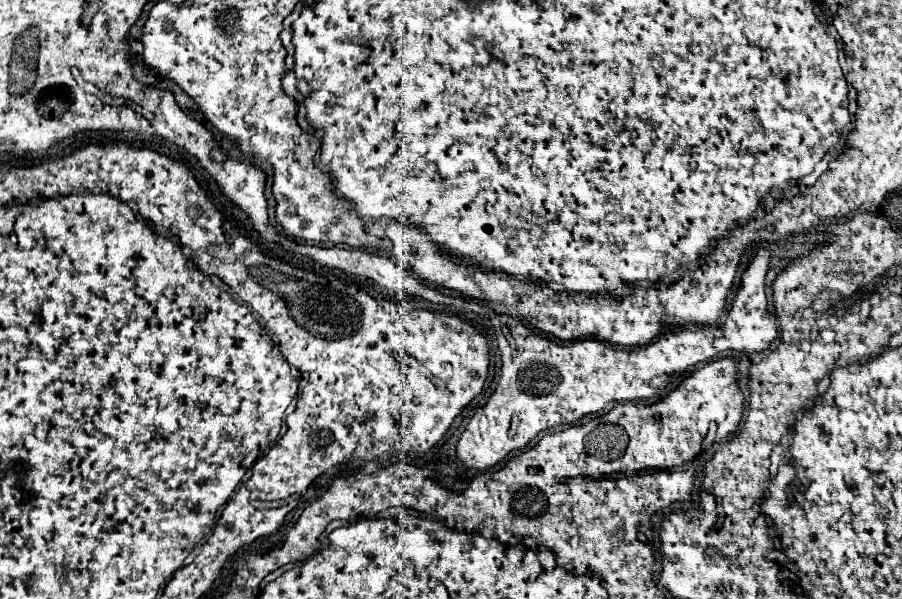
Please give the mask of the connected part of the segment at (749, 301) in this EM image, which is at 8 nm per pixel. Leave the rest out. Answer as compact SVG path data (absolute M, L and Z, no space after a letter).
M760 249L756 253L754 261L748 265L746 273L742 275L742 285L736 293L734 307L728 311L728 319L722 323L722 327L702 327L696 331L682 329L682 331L664 333L658 341L650 343L648 347L640 347L632 351L616 351L616 347L610 347L594 339L584 339L566 345L566 343L550 341L532 331L528 331L528 335L514 335L514 347L506 347L510 351L500 351L502 377L498 381L496 391L492 393L488 403L476 411L476 415L470 419L466 431L458 441L456 447L458 459L472 469L480 469L480 471L490 469L496 463L500 463L508 453L526 447L540 431L564 423L574 423L584 415L602 411L608 403L624 403L624 401L640 401L640 399L644 401L644 399L662 397L664 391L666 393L674 391L680 385L684 373L702 361L708 361L718 355L728 357L738 353L752 355L766 351L766 347L778 337L778 323L776 317L768 311L768 303L764 295L764 277L768 271L768 259L770 259L768 249Z

